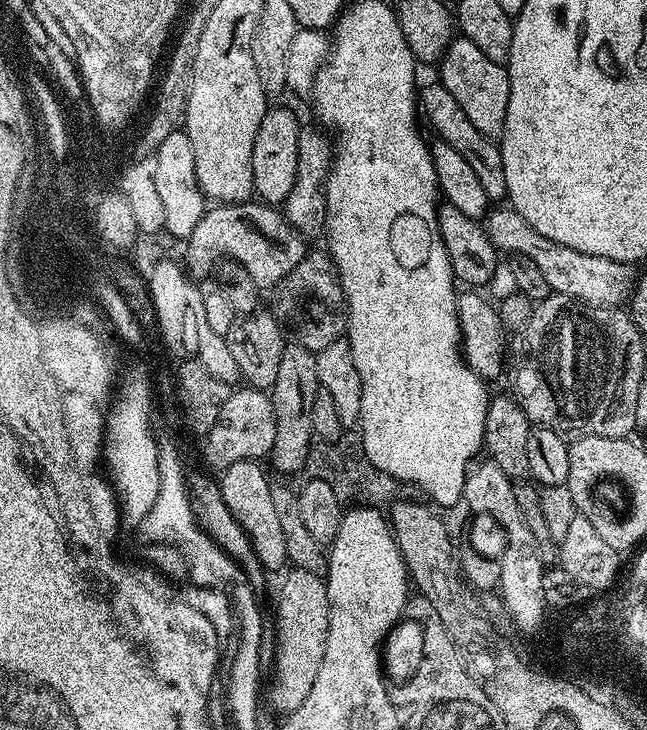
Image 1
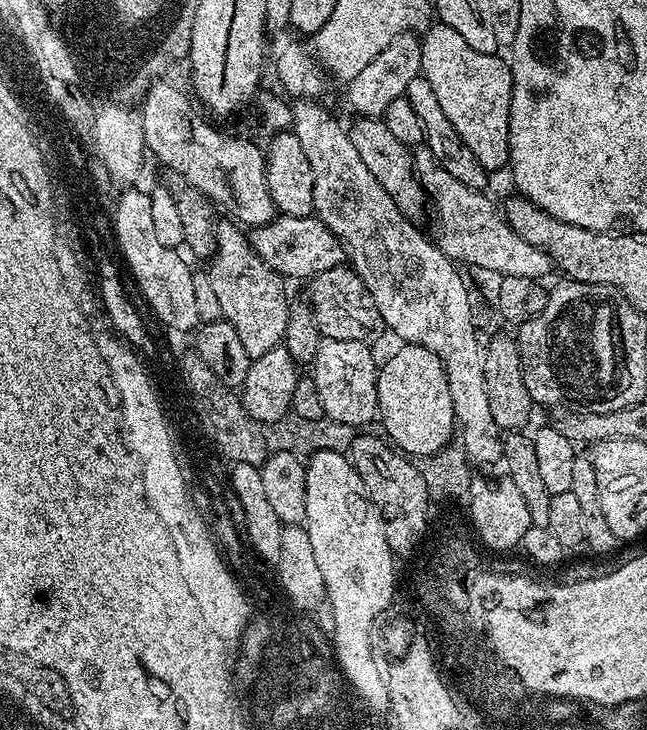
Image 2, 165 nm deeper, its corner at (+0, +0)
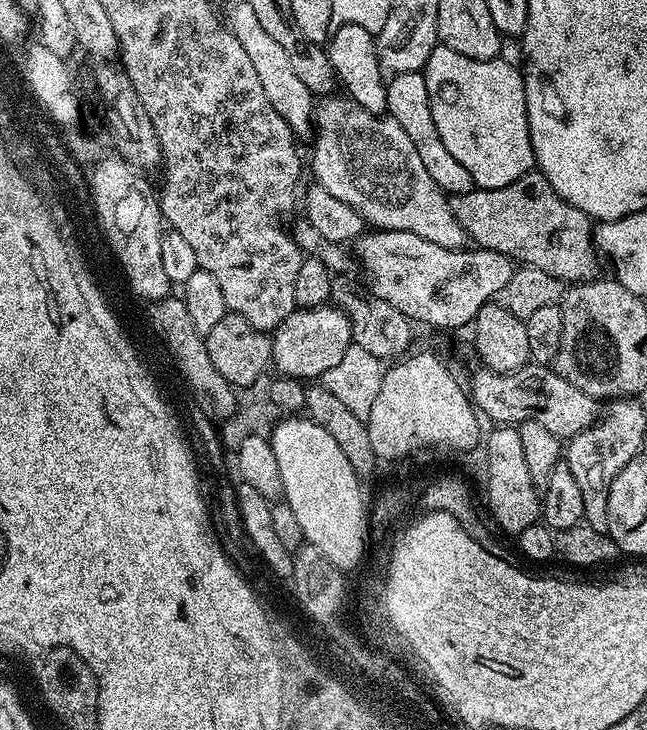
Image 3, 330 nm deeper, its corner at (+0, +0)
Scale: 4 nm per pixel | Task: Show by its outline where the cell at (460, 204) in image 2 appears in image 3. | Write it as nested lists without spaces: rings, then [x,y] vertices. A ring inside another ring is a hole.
[[[328,94],[323,97],[324,100],[315,105],[314,108],[314,136],[316,132],[316,141],[312,144],[312,172],[315,183],[321,184],[334,198],[338,198],[342,202],[346,202],[354,210],[358,210],[358,214],[373,229],[376,230],[406,230],[410,234],[418,234],[418,238],[426,238],[426,242],[434,242],[437,246],[446,246],[447,248],[463,248],[466,244],[464,228],[458,222],[458,218],[454,218],[452,206],[449,197],[434,182],[434,178],[430,178],[429,172],[426,171],[426,165],[422,162],[418,150],[414,150],[414,142],[410,142],[410,137],[406,134],[406,130],[402,130],[402,126],[398,126],[398,122],[394,122],[392,117],[383,114],[376,115],[368,113],[362,106],[349,99],[347,95]]]

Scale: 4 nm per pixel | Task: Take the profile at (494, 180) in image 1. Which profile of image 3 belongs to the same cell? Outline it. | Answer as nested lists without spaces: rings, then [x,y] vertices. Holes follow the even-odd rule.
[[[423,71],[395,73],[387,81],[384,102],[387,105],[387,115],[391,116],[394,122],[398,122],[402,130],[406,130],[410,142],[414,142],[414,150],[418,150],[422,162],[426,165],[426,171],[429,172],[430,178],[434,178],[437,186],[449,197],[471,192],[474,185],[470,174],[456,161],[454,154],[446,150],[446,145],[438,134],[438,126],[434,126],[434,118],[430,114],[430,94],[426,90]]]

